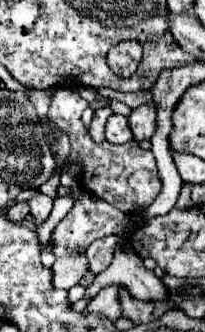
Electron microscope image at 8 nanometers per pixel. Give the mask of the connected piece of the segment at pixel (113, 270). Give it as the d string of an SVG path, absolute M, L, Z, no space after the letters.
M123 245L115 247L113 263L95 277L95 283L89 289L101 289L107 285L125 285L133 297L143 301L167 299L167 291L161 279L143 265L137 253L125 251Z

